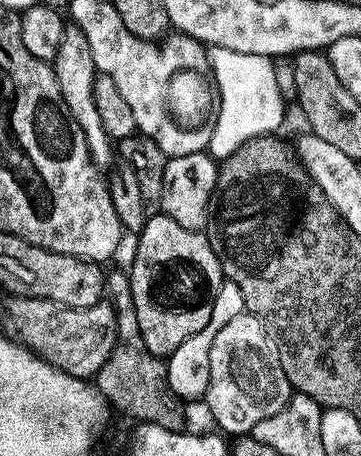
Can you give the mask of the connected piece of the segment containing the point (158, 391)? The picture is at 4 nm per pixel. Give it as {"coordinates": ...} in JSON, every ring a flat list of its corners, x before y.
{"coordinates":[[120,272,109,275,106,292,112,308,116,311,116,345,114,350,110,350,110,358,106,358,104,365,96,372,96,391,122,415,133,416,133,421,157,424,175,432,185,431,185,405,170,390,168,365,161,357,150,354,150,350,146,350,146,344,142,342,142,334,138,330,138,314,134,310,131,279]]}

